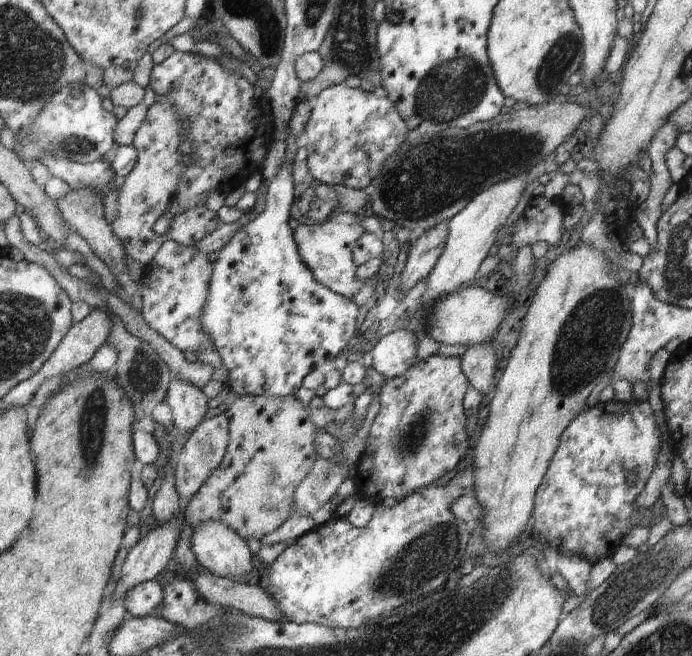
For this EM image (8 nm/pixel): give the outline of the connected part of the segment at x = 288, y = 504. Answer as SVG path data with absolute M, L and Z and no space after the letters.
M242 395L224 413L229 420L229 443L224 458L188 500L183 510L185 522L194 528L208 519L214 519L222 521L245 541L249 538L261 540L296 515L293 509L294 491L313 469L318 458L314 437L320 428L310 421L307 410L295 395L284 398Z

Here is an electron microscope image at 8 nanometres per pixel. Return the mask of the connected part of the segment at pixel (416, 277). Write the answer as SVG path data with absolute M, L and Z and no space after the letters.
M447 222L434 226L417 240L407 242L409 252L407 262L401 274L401 292L406 296L410 288L422 278L426 278L436 266L446 244L449 230Z

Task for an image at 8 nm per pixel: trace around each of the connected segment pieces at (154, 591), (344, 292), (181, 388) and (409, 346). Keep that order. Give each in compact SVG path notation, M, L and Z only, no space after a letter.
M156 580L144 581L127 590L123 603L125 609L134 617L151 614L152 610L162 602L163 588Z
M339 213L322 224L299 224L293 230L298 254L312 271L312 276L332 292L343 297L353 298L366 282L357 280L357 264L352 254L355 242L366 233L361 222L362 216L356 213Z
M171 377L165 399L172 409L172 424L184 434L190 434L204 418L212 414L202 389L178 377Z
M408 328L393 331L375 342L371 366L387 379L399 377L418 362L419 342Z

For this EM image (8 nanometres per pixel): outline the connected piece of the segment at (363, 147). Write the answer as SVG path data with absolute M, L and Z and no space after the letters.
M340 83L321 90L311 103L302 144L308 149L309 173L325 185L366 188L384 161L405 141L406 123L392 101L378 91L369 93Z

